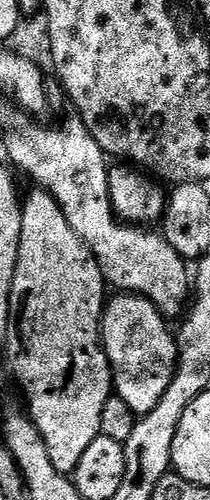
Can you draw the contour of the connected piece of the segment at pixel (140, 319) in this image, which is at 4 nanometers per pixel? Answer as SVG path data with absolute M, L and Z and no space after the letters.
M116 294L104 305L102 339L112 367L114 392L136 418L150 414L162 402L162 394L174 378L176 336L168 324L160 309L139 294Z

